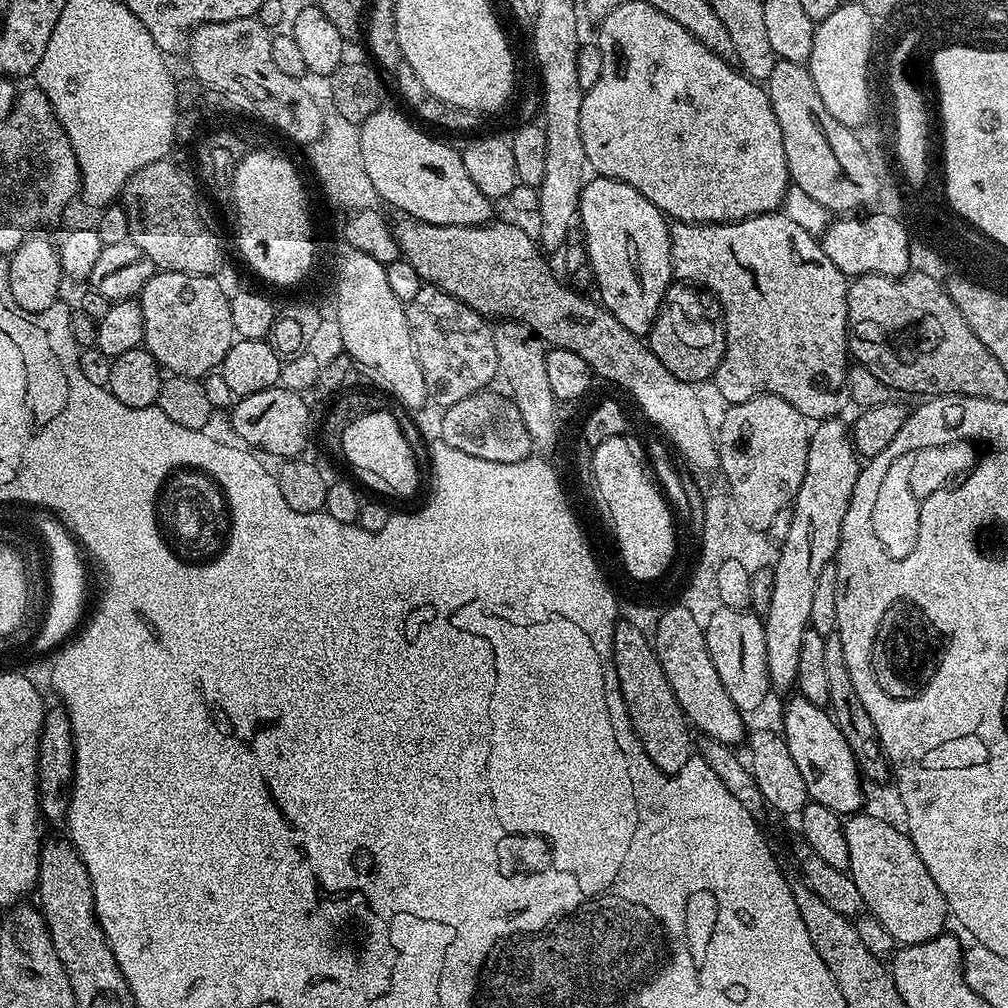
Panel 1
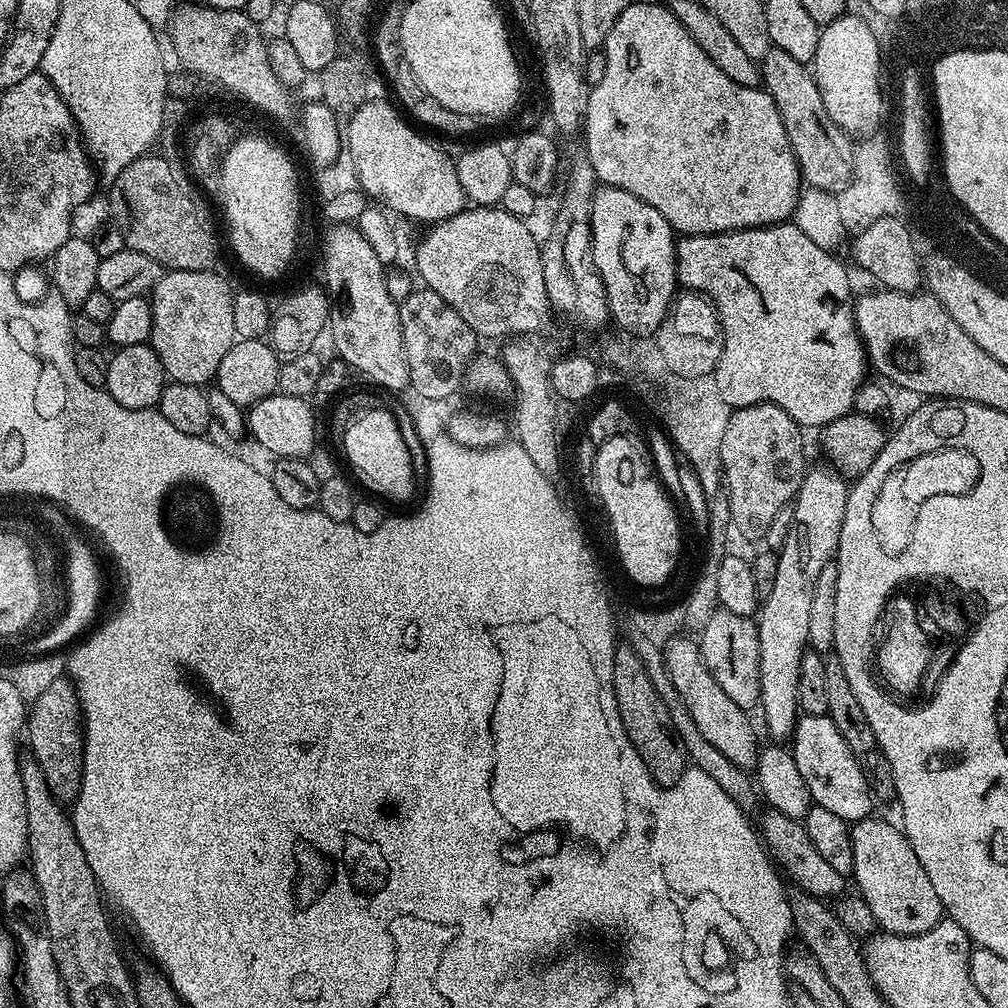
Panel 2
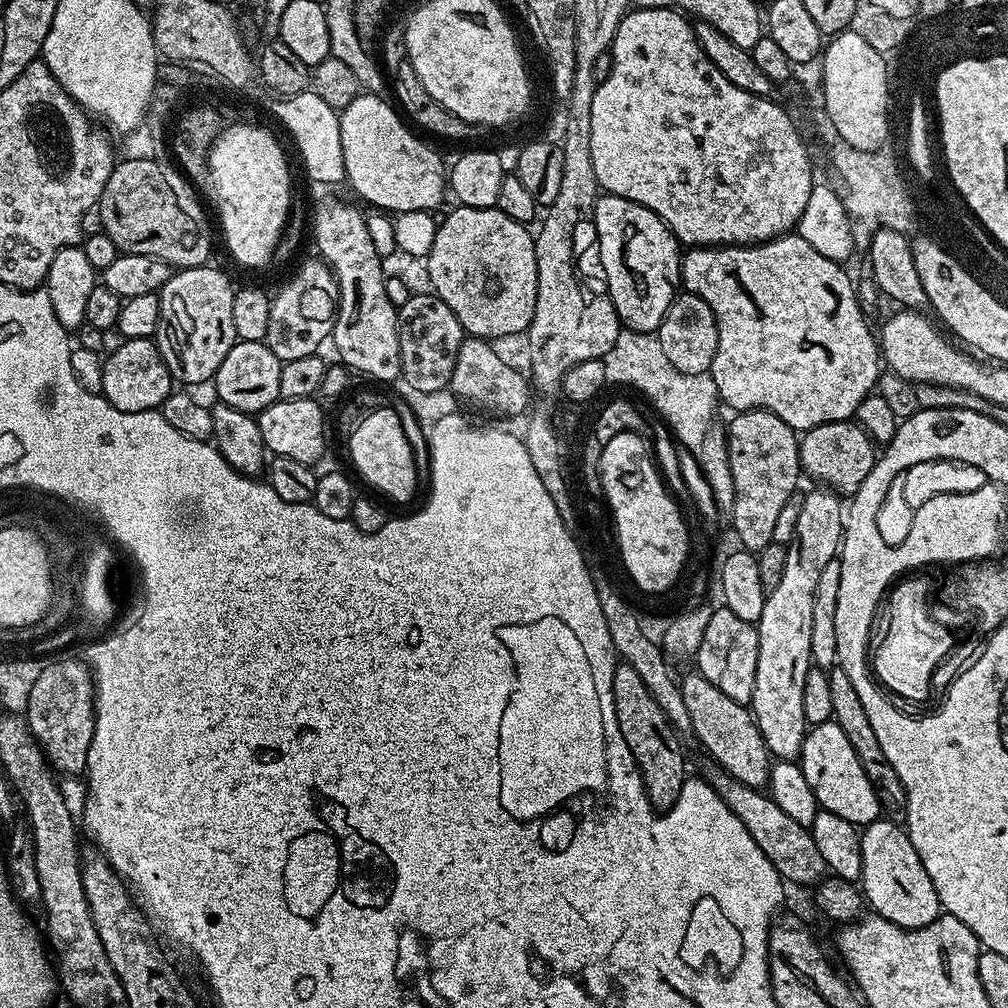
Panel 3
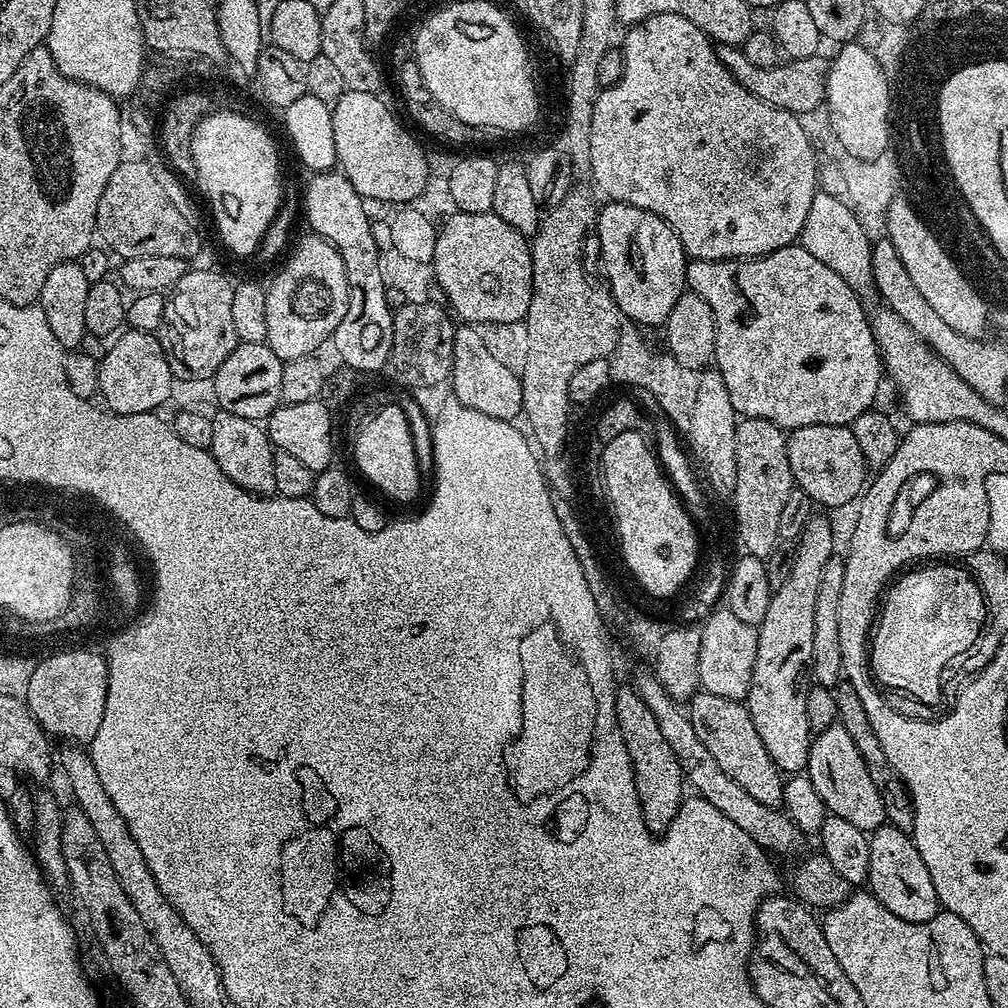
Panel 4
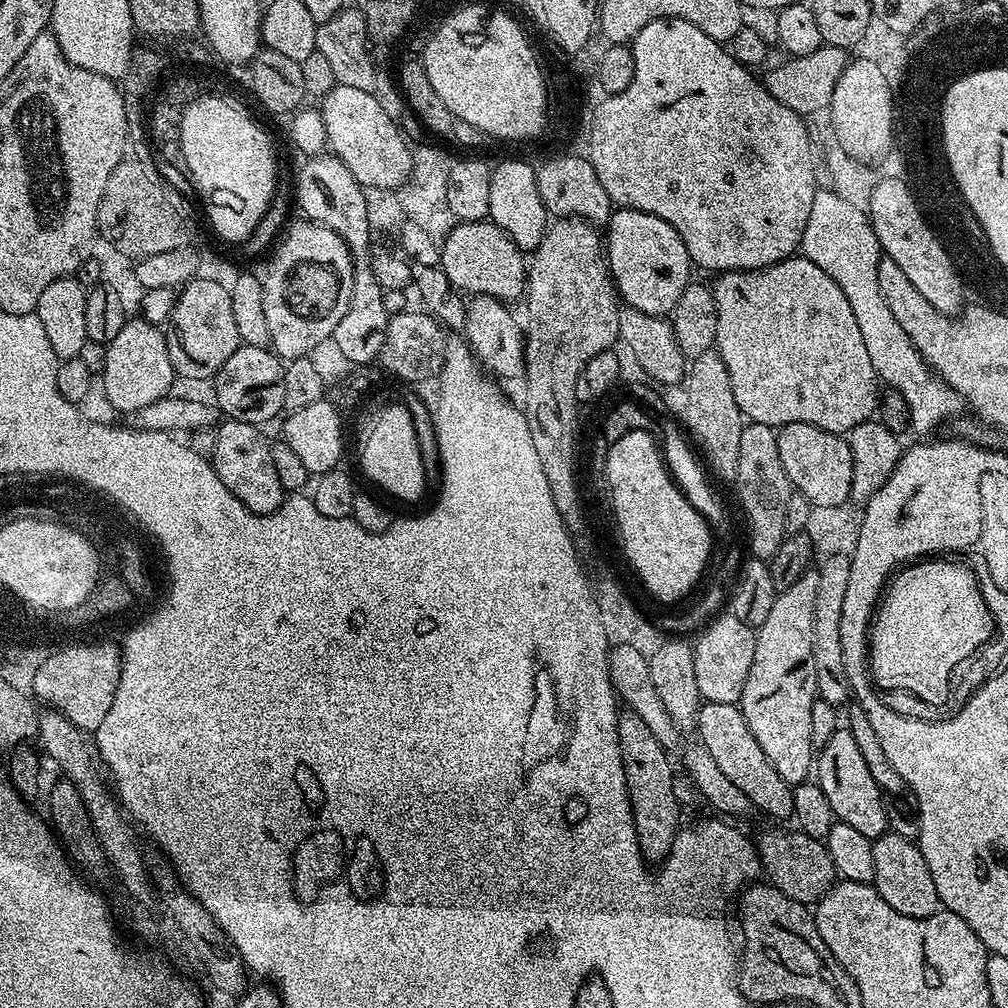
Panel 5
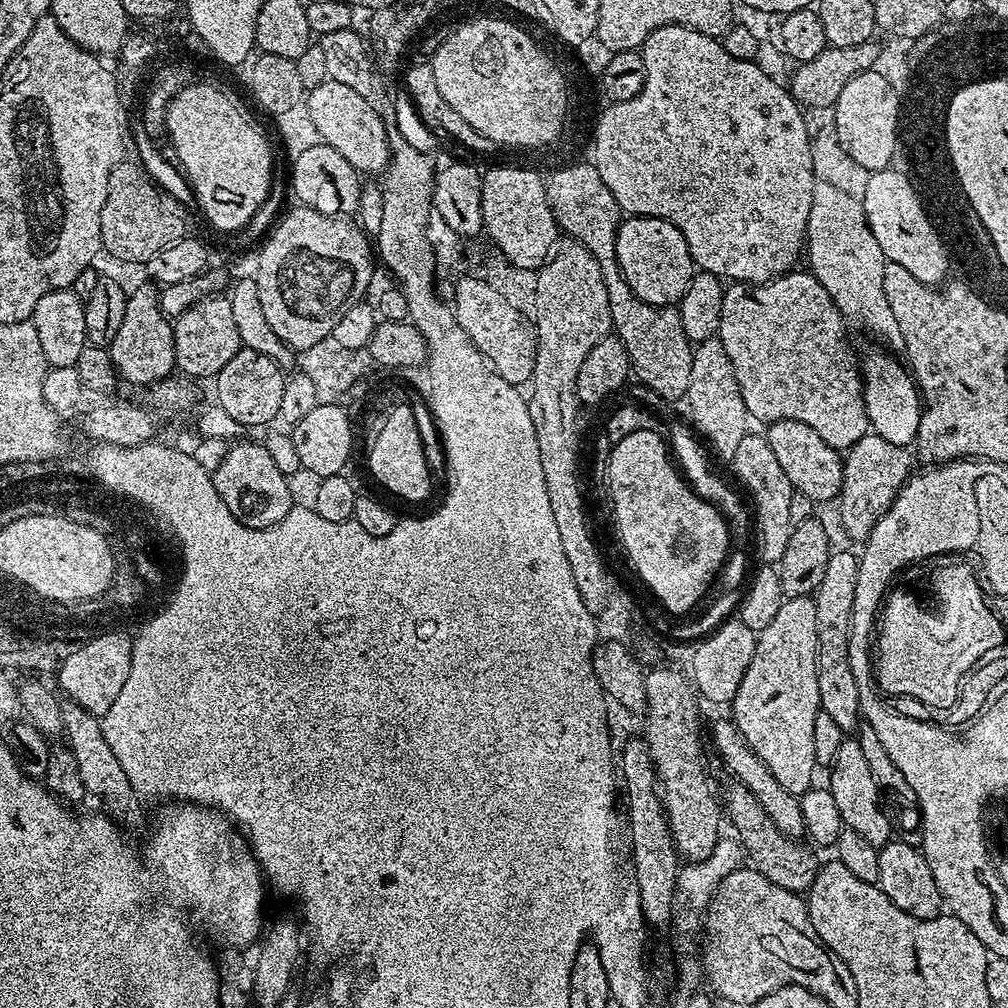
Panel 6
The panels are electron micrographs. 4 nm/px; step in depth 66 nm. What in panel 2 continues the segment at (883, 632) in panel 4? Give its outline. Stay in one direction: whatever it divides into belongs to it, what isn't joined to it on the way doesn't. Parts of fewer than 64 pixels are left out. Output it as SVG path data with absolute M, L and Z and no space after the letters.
M904 594L893 595L884 606L882 635L878 640L878 651L875 653L874 660L878 665L879 675L880 672L884 675L883 683L893 693L901 692L902 695L908 696L911 692L921 691L927 664L934 655L934 644L928 641L928 636L920 625L920 616L916 613L915 602L908 596L900 595Z

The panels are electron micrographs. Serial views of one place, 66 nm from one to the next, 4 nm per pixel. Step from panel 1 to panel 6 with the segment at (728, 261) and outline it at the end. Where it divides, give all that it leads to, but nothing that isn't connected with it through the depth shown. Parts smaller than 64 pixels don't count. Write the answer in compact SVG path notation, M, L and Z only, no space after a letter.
M793 270L784 276L779 276L777 280L771 280L765 284L729 283L725 287L724 297L722 298L722 318L720 319L718 338L722 342L722 346L726 346L726 354L730 354L734 366L734 378L738 378L738 390L742 394L742 402L746 402L746 410L753 421L797 420L798 422L806 422L806 426L813 428L831 448L847 450L854 446L854 442L858 442L858 438L867 436L870 432L866 402L864 401L862 368L858 363L858 356L856 360L851 346L848 345L847 338L844 337L844 323L846 323L844 313L840 311L839 306L826 292L826 286L822 286L822 282L818 282L818 278L812 275L811 271L800 271Z

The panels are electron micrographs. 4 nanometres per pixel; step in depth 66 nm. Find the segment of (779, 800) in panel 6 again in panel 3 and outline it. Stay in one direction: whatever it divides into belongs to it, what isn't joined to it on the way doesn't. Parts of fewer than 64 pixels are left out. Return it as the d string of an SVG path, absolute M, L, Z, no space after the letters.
M691 670L679 681L682 699L686 702L686 713L690 714L691 735L700 739L700 744L713 756L715 763L738 782L751 788L763 789L773 766L770 753L756 719L745 705L726 698L714 682L710 682L698 670Z

